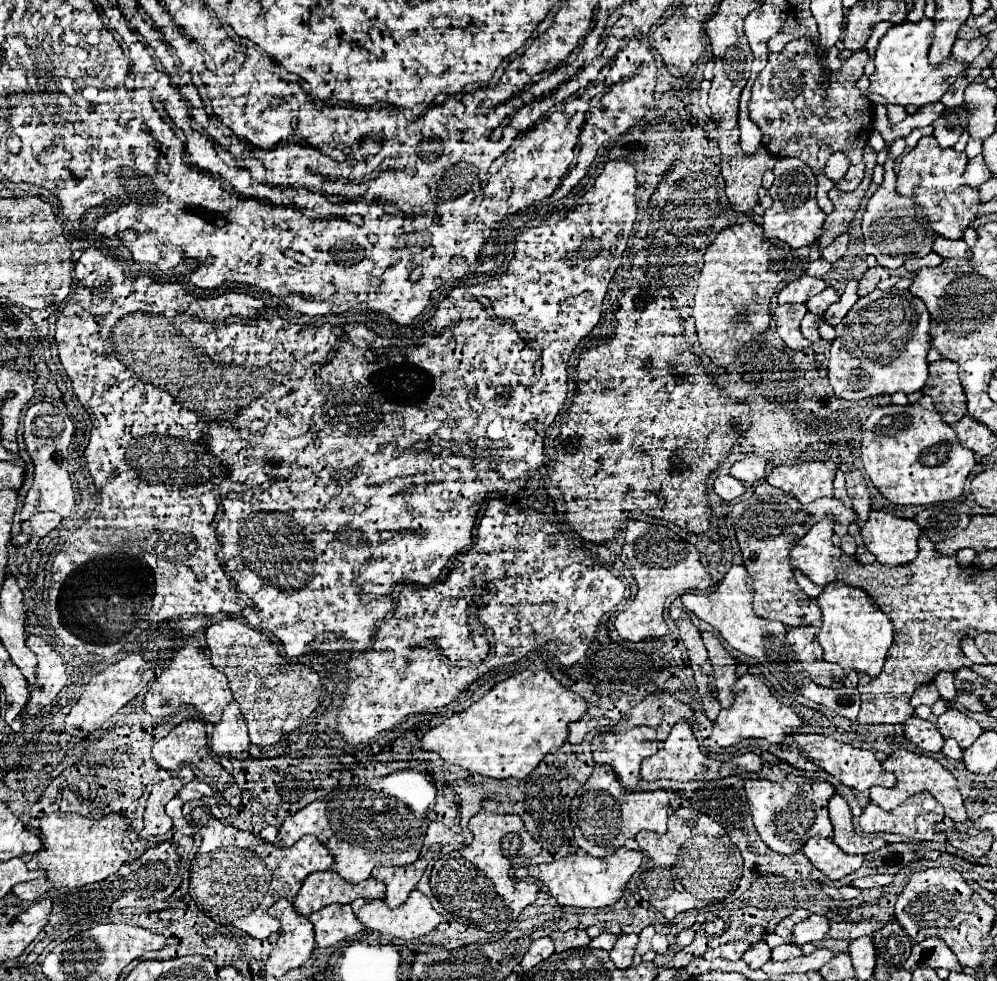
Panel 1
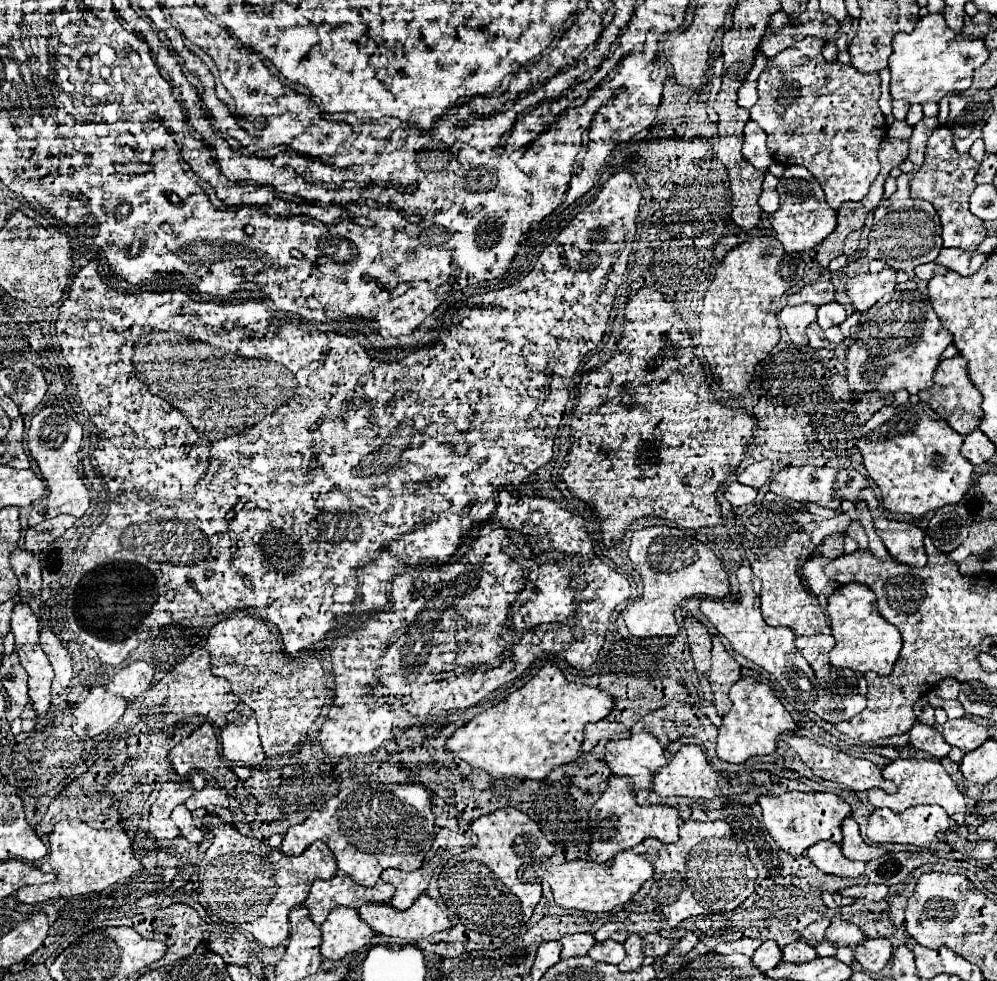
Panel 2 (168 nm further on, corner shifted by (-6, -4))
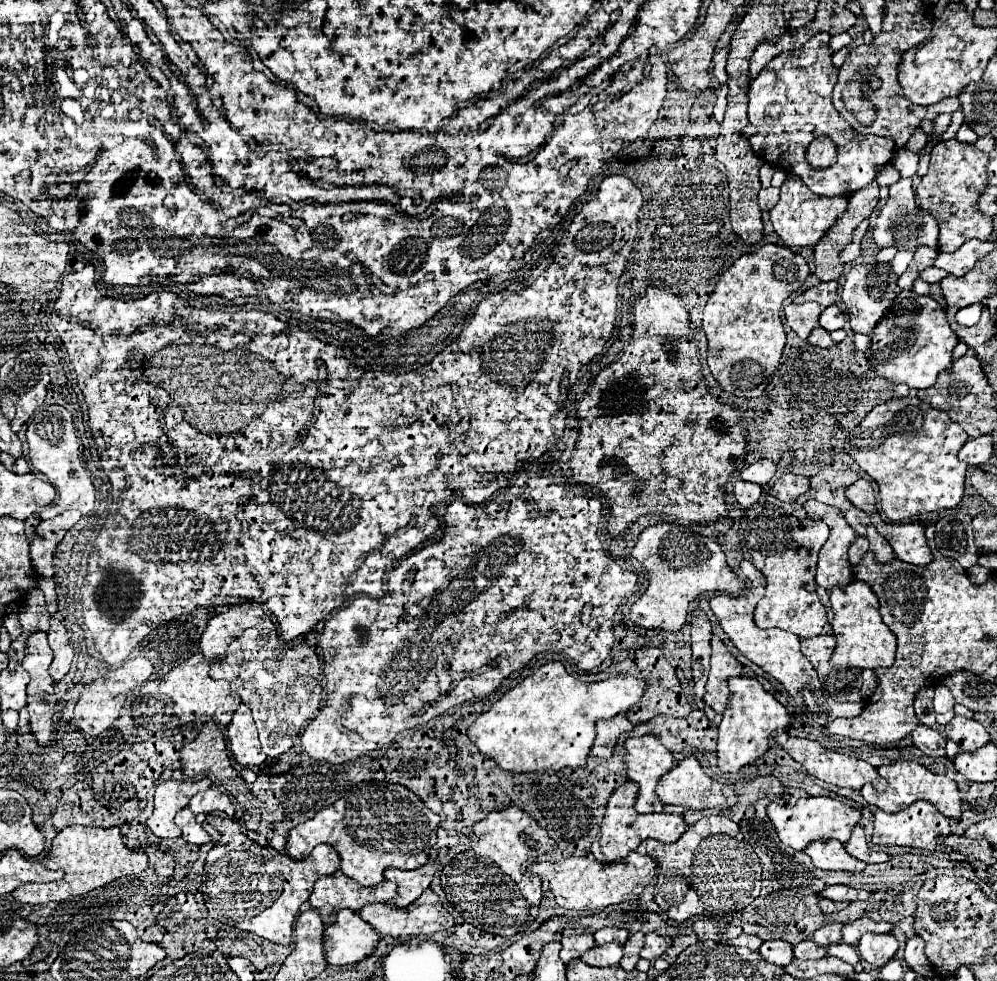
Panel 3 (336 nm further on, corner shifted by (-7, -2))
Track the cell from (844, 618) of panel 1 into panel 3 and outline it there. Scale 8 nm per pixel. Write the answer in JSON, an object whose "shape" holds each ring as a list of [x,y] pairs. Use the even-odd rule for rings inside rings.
{"shape":[[[854,580],[846,588],[832,588],[830,604],[834,610],[832,632],[836,636],[836,648],[830,658],[832,666],[850,668],[890,668],[896,654],[896,636],[882,622],[878,612],[878,600],[866,582]]]}

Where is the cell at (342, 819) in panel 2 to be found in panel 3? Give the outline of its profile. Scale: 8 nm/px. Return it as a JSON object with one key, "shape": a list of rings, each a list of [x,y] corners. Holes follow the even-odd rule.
{"shape":[[[360,782],[312,820],[292,828],[286,852],[294,860],[302,860],[316,844],[326,842],[338,850],[340,870],[346,876],[362,886],[376,886],[384,880],[386,868],[416,870],[426,864],[428,852],[436,844],[438,822],[440,816],[428,810],[412,790],[390,782]]]}

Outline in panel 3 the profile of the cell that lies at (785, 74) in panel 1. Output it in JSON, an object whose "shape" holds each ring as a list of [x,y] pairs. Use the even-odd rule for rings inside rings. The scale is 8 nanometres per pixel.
{"shape":[[[820,32],[816,36],[812,36],[800,50],[792,50],[792,52],[782,52],[776,58],[772,58],[766,68],[760,72],[758,78],[752,80],[750,84],[750,106],[748,106],[748,118],[750,124],[754,124],[758,128],[758,134],[754,134],[750,138],[752,150],[770,166],[774,168],[782,168],[786,172],[792,172],[796,176],[800,176],[804,180],[804,184],[818,196],[850,196],[860,188],[866,188],[872,180],[874,180],[874,168],[880,164],[886,164],[894,158],[896,154],[896,144],[894,140],[888,137],[876,135],[864,135],[856,132],[852,126],[846,124],[846,120],[842,118],[842,114],[834,108],[832,104],[832,88],[836,86],[836,76],[838,76],[838,68],[832,64],[832,50],[828,46],[830,36],[826,32]],[[820,136],[828,136],[834,140],[836,144],[836,162],[828,168],[812,168],[806,162],[806,150],[810,146],[810,142],[814,138]]]}

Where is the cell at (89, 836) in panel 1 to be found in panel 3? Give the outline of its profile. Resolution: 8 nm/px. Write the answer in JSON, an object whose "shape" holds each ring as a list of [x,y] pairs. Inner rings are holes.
{"shape":[[[66,826],[56,834],[52,840],[50,852],[42,864],[48,864],[52,870],[64,870],[64,878],[50,884],[22,884],[12,896],[24,904],[46,904],[46,902],[62,902],[72,896],[82,896],[94,888],[106,886],[118,878],[138,876],[142,870],[148,868],[148,854],[130,850],[122,842],[120,828],[88,828],[88,826]]]}

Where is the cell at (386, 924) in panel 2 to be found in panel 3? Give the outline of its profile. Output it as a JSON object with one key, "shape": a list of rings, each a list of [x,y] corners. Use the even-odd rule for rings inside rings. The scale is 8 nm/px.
{"shape":[[[426,890],[426,894],[422,894],[418,898],[418,902],[410,904],[408,908],[398,908],[394,904],[366,904],[360,912],[362,920],[366,920],[378,934],[382,936],[416,936],[416,934],[434,934],[440,930],[448,930],[454,924],[454,918],[446,912],[446,908],[440,904],[438,896],[432,890]]]}

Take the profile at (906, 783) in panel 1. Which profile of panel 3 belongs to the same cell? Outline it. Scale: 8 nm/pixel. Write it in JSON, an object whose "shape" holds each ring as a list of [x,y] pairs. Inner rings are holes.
{"shape":[[[906,760],[904,762],[888,764],[888,766],[880,766],[878,770],[880,770],[880,776],[884,776],[888,780],[888,788],[884,792],[878,792],[874,786],[866,784],[862,788],[862,796],[864,796],[864,800],[868,804],[874,804],[874,806],[882,808],[884,812],[900,812],[900,810],[908,808],[916,800],[928,800],[942,814],[946,814],[948,818],[960,818],[960,814],[962,814],[960,790],[956,786],[956,782],[952,782],[944,774],[934,774],[932,770],[928,770],[922,764],[918,764],[918,762],[906,762]]]}

